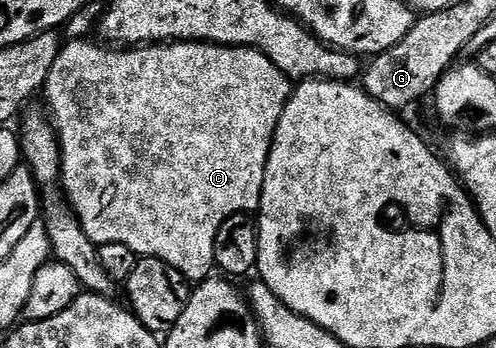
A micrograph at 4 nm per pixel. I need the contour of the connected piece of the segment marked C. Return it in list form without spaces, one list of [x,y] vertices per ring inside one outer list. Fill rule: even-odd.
[[[90,40],[63,43],[56,54],[56,62],[52,62],[52,70],[48,70],[44,89],[45,107],[52,117],[62,151],[62,191],[78,215],[80,226],[84,226],[84,234],[88,234],[94,244],[120,242],[120,246],[128,246],[128,250],[135,252],[139,258],[160,258],[168,262],[168,266],[180,270],[187,281],[201,282],[215,271],[214,251],[220,226],[224,226],[224,222],[233,216],[258,211],[268,154],[272,150],[276,126],[284,114],[284,106],[290,101],[292,81],[256,48],[230,48],[227,44],[208,44],[197,40],[155,42],[145,46],[130,46],[125,50],[118,46],[98,44]]]

